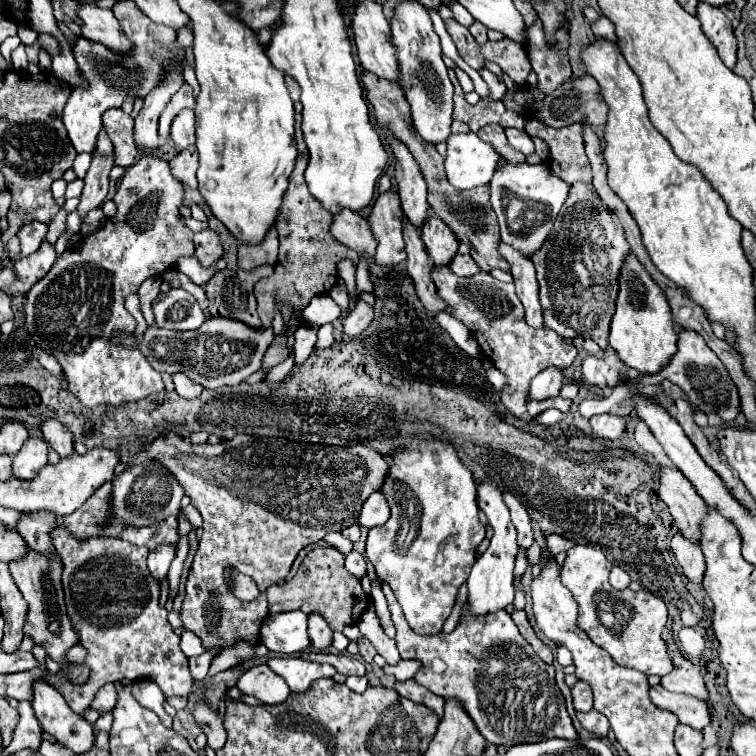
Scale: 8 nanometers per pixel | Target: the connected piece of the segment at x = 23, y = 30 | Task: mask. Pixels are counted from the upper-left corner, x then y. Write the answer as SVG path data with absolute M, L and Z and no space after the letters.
M18 25L17 35L24 45L33 44L38 38L38 34L27 25Z

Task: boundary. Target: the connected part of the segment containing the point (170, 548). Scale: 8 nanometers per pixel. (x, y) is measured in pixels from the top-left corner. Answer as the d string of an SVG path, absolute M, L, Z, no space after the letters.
M158 544L148 554L148 568L156 580L162 580L168 574L174 556L176 556L176 544Z

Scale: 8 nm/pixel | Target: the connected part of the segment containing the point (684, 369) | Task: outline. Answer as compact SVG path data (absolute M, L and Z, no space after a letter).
M680 328L678 352L670 358L670 362L656 374L642 374L634 382L644 386L644 384L660 384L664 380L678 384L688 394L688 402L694 404L696 408L700 408L702 412L716 412L724 422L732 422L738 414L738 406L740 406L738 390L736 390L734 382L730 380L728 370L718 360L718 356L704 344L704 338L694 330Z

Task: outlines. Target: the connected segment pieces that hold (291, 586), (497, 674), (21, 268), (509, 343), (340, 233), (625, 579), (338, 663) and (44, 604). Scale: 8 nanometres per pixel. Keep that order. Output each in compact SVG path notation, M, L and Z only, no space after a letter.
M314 548L302 560L296 576L284 586L270 586L266 590L270 612L290 612L302 610L304 614L320 614L328 620L334 632L342 632L346 626L358 624L362 614L370 606L370 596L364 592L360 578L344 568L344 554L336 548Z
M382 584L382 590L388 600L392 622L396 626L396 646L400 656L418 658L422 662L422 670L414 676L414 680L438 696L460 700L480 734L490 744L512 746L524 742L540 742L544 738L578 738L566 712L564 696L554 682L554 666L542 662L540 656L536 656L506 610L478 616L468 608L466 602L452 632L420 636L412 632L404 620L392 588Z
M44 242L42 248L36 250L32 256L24 256L16 260L14 272L16 272L16 280L22 282L24 286L24 292L28 292L40 278L44 278L54 266L54 262L56 262L54 246L50 246L48 242Z
M432 266L432 280L436 284L438 296L452 308L452 316L458 318L476 338L484 356L508 376L508 384L502 392L502 402L520 420L530 422L524 414L524 402L528 396L530 380L548 366L568 368L578 350L560 338L550 328L532 328L524 320L524 306L520 304L514 284L504 284L490 274L474 274L470 278L460 278L450 272L450 268Z
M340 210L332 216L332 224L330 224L330 232L332 236L342 242L344 246L356 250L356 252L368 252L372 258L372 278L376 276L386 276L390 270L388 268L380 268L374 264L374 250L376 250L376 240L372 236L372 230L368 226L368 222L354 210Z
M614 566L612 572L610 572L610 584L612 584L616 590L624 590L624 588L628 588L628 584L630 584L630 576L628 576L620 566Z
M302 652L300 654L304 660L308 662L328 662L336 668L338 674L344 674L344 676L350 676L350 674L356 674L356 676L362 676L366 670L364 670L364 664L354 658L354 656L348 656L348 654L322 654L322 652Z
M26 546L26 554L14 562L10 562L10 572L12 578L22 592L24 600L28 602L28 614L26 614L26 624L24 632L34 640L36 646L42 646L46 654L60 664L60 668L66 672L66 678L74 684L84 684L90 676L90 670L84 664L72 664L66 660L66 652L78 644L78 634L70 624L70 618L66 614L66 604L64 604L64 590L62 590L62 570L64 564L58 554L52 558L32 550Z

